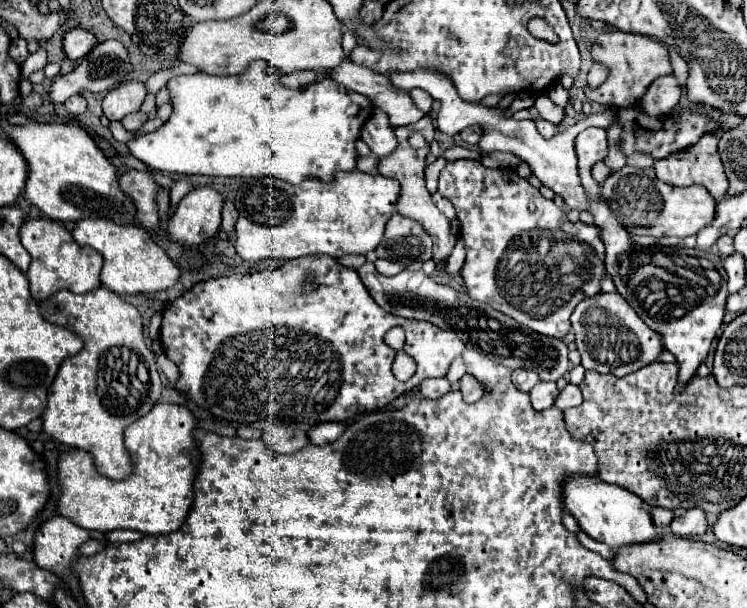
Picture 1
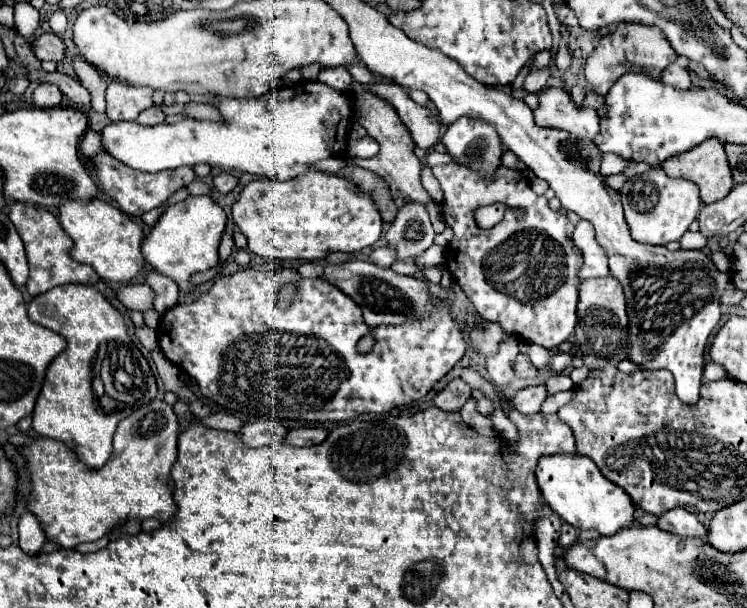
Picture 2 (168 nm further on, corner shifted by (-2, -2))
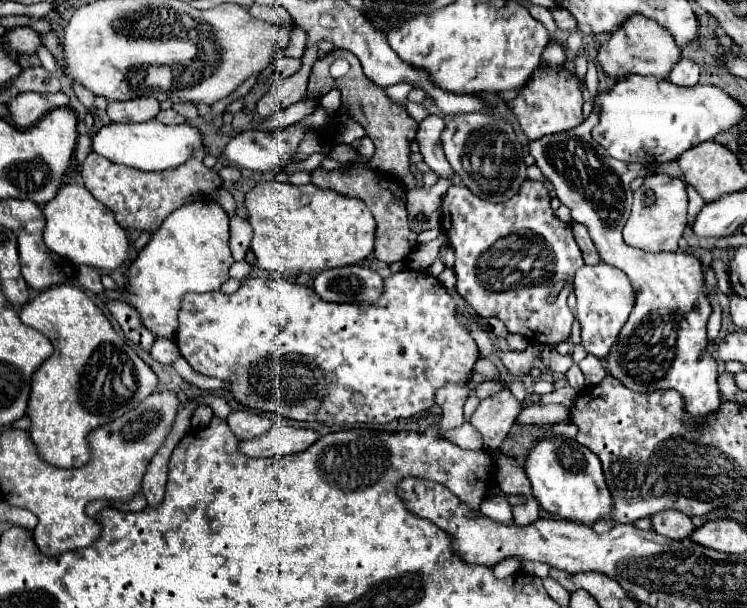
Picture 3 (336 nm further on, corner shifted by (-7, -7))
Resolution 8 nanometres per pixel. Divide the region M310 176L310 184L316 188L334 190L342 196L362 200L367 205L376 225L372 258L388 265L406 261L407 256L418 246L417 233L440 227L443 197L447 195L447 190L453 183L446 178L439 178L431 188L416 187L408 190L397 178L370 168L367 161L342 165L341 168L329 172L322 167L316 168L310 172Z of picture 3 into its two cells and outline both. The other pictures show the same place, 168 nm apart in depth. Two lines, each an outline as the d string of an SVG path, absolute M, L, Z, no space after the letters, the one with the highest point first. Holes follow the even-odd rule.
M367 161L358 164L342 165L337 170L325 171L322 167L310 172L311 183L321 190L334 190L336 193L348 198L357 198L369 208L375 220L375 243L373 260L380 260L386 264L406 261L418 246L417 233L411 231L408 221L407 193L408 189L395 177L380 173L368 166Z
M439 178L431 188L416 187L408 190L407 210L411 231L420 233L440 227L443 197L452 183L446 178Z

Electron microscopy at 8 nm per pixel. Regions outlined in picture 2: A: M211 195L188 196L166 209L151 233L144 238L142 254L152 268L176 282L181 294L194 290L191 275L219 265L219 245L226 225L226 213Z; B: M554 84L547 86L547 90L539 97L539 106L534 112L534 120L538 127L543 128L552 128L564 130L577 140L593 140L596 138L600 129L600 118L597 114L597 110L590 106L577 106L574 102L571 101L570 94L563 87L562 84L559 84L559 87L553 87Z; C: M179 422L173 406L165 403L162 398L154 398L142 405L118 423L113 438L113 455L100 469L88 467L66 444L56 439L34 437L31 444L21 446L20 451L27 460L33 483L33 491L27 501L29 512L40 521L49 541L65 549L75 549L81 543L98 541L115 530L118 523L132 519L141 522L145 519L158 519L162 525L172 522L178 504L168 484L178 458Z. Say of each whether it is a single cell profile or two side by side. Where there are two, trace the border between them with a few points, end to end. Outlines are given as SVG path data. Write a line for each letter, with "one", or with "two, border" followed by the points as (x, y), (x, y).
A: one
B: one
C: one

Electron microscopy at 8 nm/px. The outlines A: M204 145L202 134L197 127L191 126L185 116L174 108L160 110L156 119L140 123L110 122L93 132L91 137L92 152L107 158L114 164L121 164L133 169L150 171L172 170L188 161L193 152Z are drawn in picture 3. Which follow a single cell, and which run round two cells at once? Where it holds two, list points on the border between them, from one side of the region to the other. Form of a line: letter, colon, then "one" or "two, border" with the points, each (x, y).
A: two, border (156, 120), (168, 124), (186, 122)

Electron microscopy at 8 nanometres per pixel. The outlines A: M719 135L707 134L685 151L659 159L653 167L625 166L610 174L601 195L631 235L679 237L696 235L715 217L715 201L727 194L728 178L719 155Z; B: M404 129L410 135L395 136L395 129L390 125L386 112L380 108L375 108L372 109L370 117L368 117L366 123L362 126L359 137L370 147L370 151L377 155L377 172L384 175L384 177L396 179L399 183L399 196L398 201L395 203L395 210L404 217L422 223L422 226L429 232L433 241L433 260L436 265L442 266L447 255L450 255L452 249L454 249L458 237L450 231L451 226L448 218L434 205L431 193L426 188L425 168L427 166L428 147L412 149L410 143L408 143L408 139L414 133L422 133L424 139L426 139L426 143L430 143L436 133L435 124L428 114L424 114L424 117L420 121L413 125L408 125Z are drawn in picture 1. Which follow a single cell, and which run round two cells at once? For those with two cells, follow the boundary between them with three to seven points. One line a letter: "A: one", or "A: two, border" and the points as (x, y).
A: two, border (653, 167), (655, 176), (662, 181), (676, 186), (700, 184), (715, 200)
B: two, border (395, 136), (396, 144), (393, 150), (377, 158)

